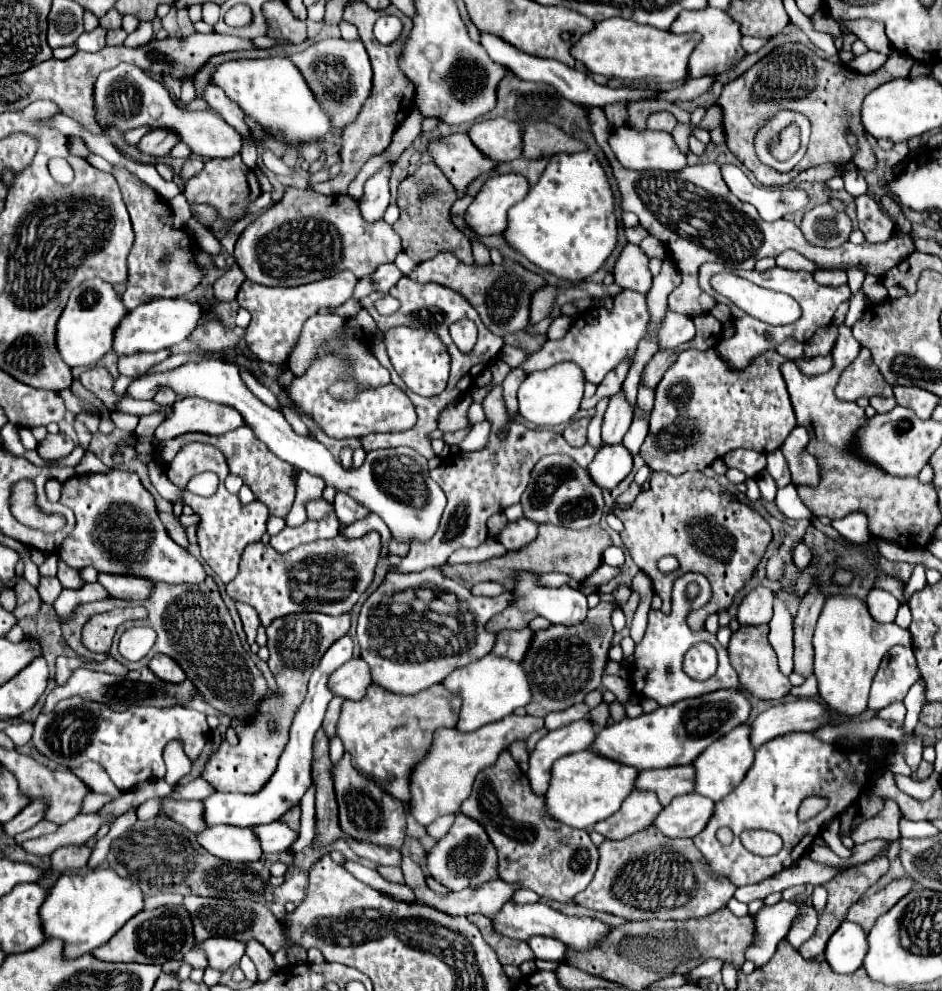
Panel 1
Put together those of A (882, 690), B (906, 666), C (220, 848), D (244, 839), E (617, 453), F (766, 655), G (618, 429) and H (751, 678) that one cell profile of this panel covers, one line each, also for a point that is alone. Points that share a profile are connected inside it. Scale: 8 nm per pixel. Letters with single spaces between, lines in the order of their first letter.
A B
C D
E
F H
G

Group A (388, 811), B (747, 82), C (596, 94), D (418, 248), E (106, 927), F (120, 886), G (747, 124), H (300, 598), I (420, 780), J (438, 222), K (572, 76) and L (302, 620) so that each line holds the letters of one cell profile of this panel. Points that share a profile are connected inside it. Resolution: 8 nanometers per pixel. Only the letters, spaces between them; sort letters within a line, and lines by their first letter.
A
B G
C K
D J
E F
H
I
L

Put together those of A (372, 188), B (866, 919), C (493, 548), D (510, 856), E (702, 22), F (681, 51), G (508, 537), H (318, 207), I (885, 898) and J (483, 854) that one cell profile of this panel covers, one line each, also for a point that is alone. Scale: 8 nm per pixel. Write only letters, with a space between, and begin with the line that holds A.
A
B I
C
D
E
F
G
H
J

